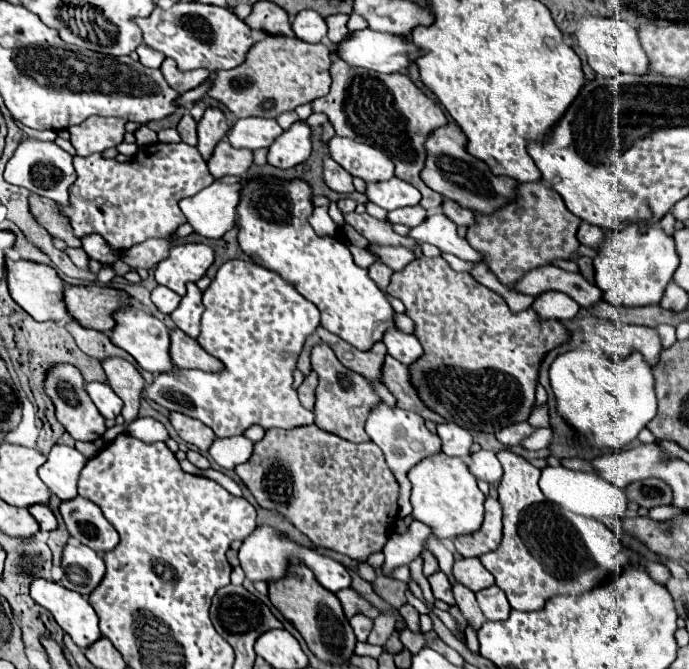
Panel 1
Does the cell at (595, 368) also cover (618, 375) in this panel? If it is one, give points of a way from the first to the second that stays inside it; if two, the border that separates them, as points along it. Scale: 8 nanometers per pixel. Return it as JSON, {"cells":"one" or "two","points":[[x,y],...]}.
{"cells":"one","points":[[617,380]]}

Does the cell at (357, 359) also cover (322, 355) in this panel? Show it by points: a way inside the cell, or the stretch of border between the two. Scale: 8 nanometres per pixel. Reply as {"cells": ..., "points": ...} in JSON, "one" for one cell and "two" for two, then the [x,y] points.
{"cells":"two","points":[[313,371],[311,352],[316,345],[325,343],[335,351],[341,364],[344,364],[348,369],[354,370],[357,374],[362,374],[367,379]]}

